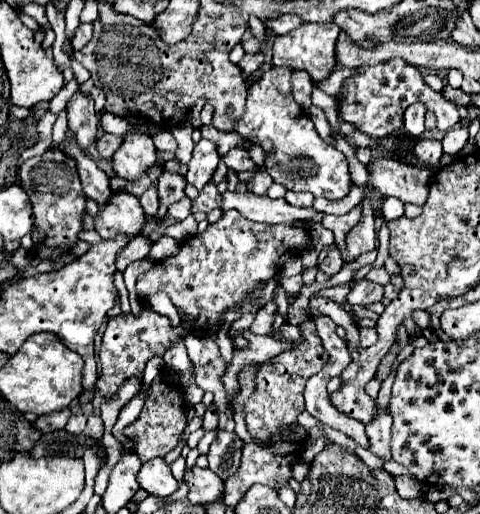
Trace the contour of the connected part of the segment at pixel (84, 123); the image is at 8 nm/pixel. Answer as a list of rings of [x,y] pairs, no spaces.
[[[81,90],[67,104],[69,128],[77,136],[81,148],[89,148],[97,142],[99,132],[99,114],[93,108],[93,98],[85,96]]]

